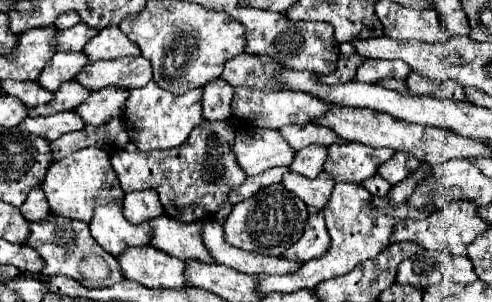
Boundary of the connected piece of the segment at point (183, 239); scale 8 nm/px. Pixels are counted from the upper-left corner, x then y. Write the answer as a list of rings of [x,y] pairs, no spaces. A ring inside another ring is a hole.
[[[157,216],[149,220],[149,226],[151,226],[149,246],[163,250],[179,260],[195,258],[195,260],[213,262],[201,240],[201,222],[181,224],[171,216]]]

